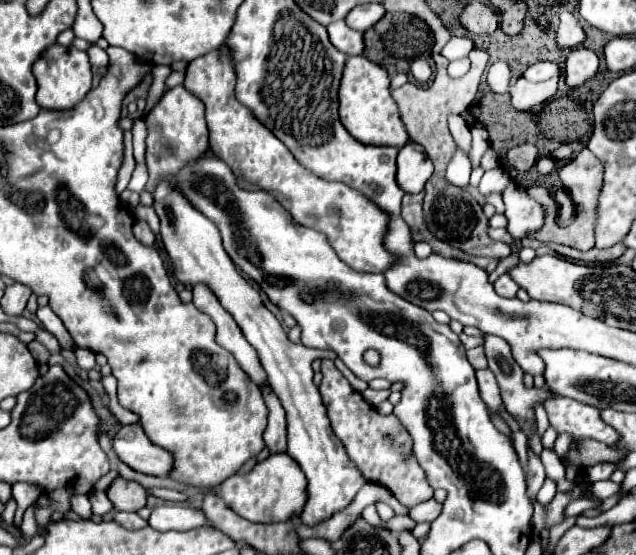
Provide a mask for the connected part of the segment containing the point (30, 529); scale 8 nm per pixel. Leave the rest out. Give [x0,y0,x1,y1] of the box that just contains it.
[21,506,37,538]

